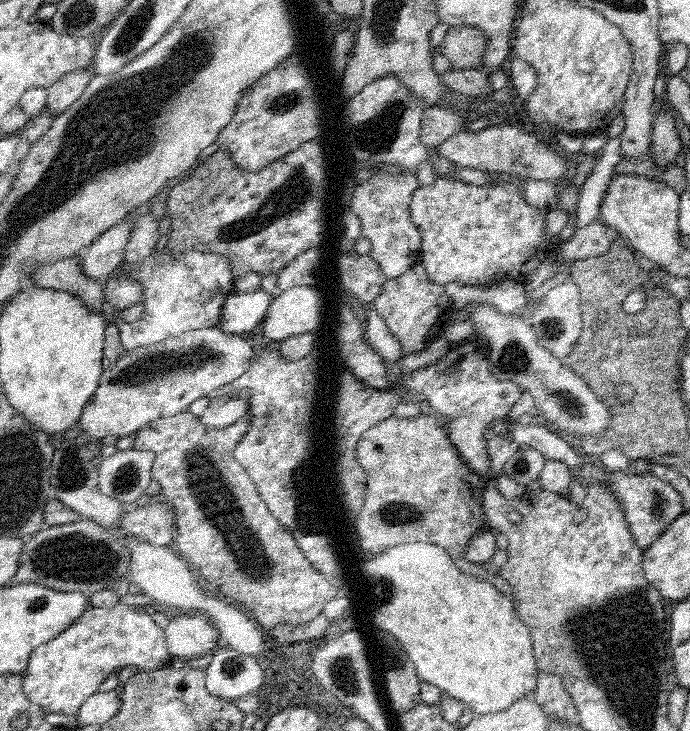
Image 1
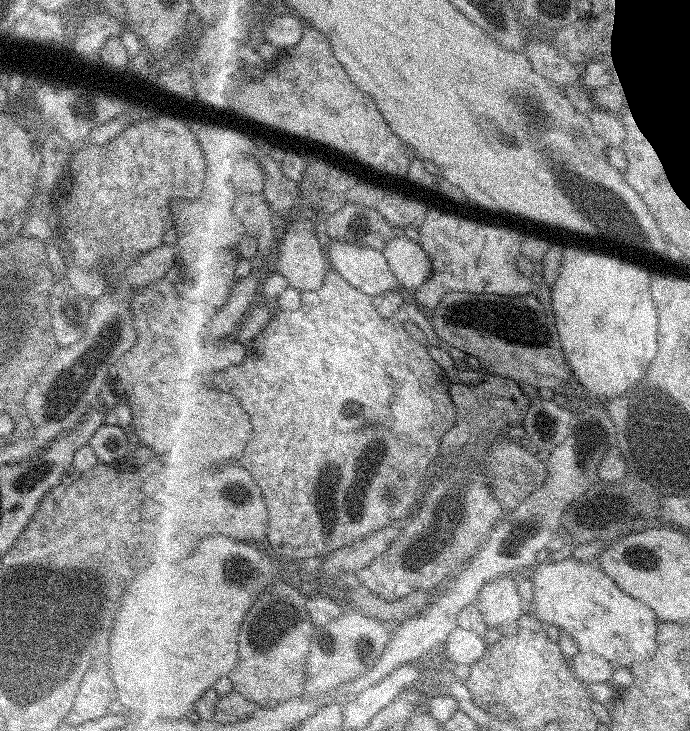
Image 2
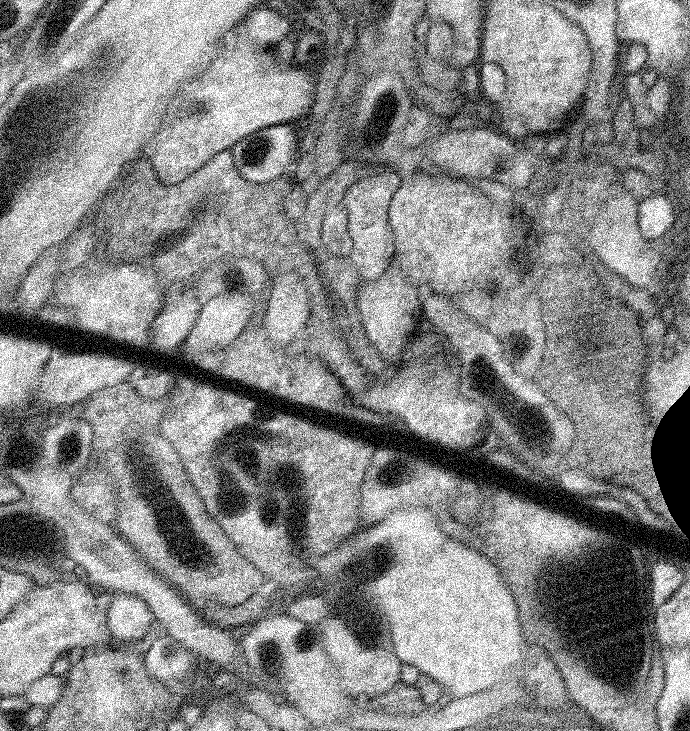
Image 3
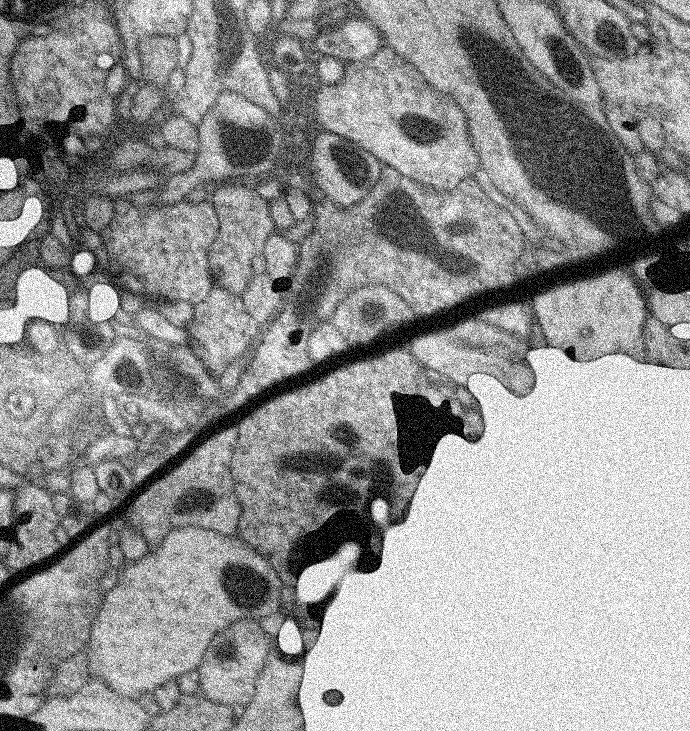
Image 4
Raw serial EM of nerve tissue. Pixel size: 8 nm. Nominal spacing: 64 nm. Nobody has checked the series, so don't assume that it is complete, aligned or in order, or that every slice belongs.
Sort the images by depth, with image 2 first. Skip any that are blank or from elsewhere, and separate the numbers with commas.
2, 3, 1, 4

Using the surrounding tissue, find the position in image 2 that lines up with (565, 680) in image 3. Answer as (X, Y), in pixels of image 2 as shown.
(75, 695)

